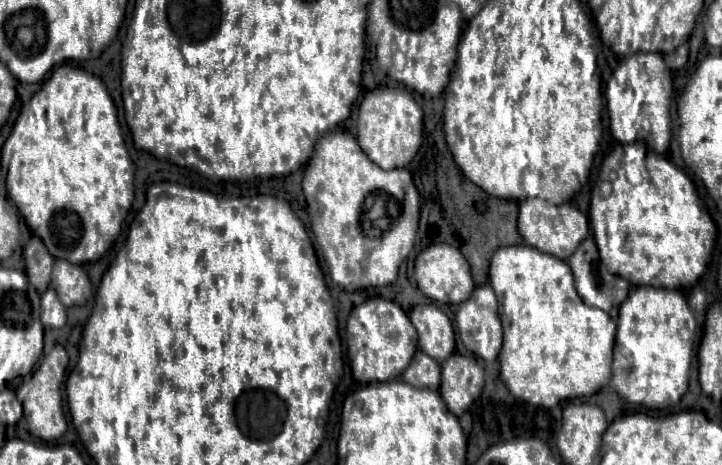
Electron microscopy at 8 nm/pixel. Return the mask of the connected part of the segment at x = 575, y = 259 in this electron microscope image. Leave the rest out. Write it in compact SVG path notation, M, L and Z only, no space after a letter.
M591 236L581 242L567 264L573 270L575 288L581 300L589 306L605 310L615 318L617 308L629 294L629 282L621 276L613 276L607 270L601 270L597 246Z

